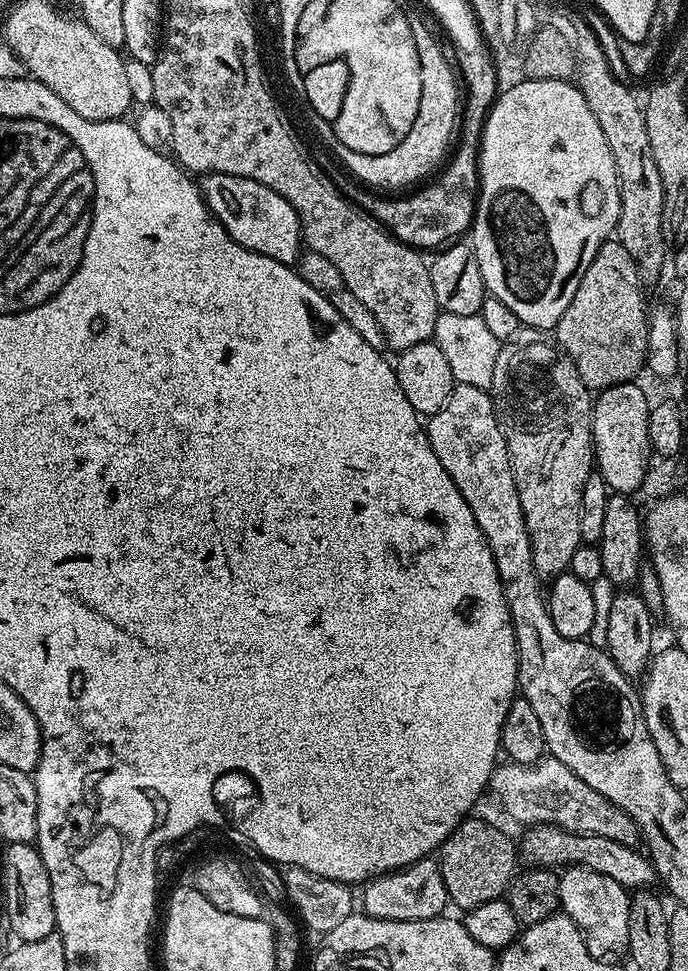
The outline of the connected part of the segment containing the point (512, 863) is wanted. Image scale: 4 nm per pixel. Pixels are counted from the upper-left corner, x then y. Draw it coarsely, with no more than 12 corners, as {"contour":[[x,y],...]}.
{"contour":[[466,818],[438,849],[453,905],[507,893],[518,844]]}

